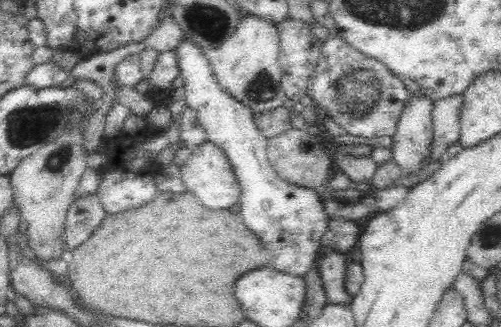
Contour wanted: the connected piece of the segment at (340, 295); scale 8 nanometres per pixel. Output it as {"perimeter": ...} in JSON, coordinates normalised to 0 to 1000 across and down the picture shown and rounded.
{"perimeter":[[[639,758],[629,786],[629,813],[637,829],[655,927],[699,933],[705,917],[689,881],[695,777],[673,765]]]}

